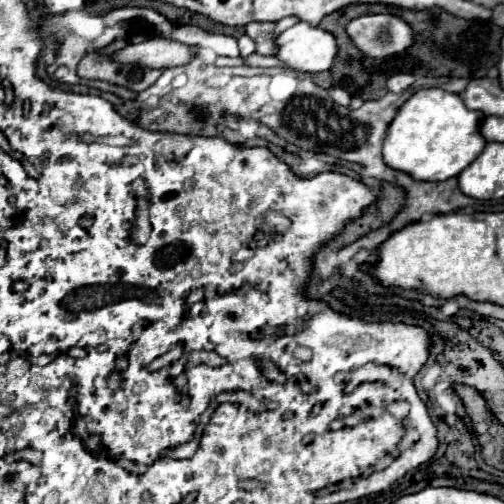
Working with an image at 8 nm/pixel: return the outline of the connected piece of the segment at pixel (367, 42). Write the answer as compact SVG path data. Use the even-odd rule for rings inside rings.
M359 16L347 24L347 34L371 58L387 58L413 44L413 30L397 16Z

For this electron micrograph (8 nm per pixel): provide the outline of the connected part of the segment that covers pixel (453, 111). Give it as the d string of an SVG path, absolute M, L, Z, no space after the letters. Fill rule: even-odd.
M443 88L419 90L399 108L397 116L393 118L383 144L383 158L391 168L407 172L417 180L447 180L465 170L485 148L487 140L479 132L483 118L485 114L479 110L469 110L459 94L445 92Z

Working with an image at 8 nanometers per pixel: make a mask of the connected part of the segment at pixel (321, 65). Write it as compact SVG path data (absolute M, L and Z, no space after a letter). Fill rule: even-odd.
M299 22L277 38L277 58L299 72L325 72L337 56L337 40L331 32Z

